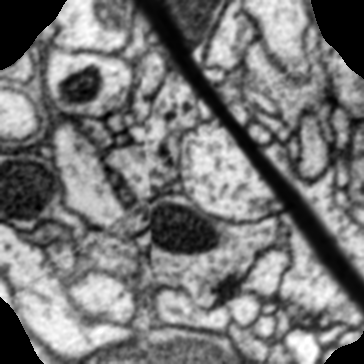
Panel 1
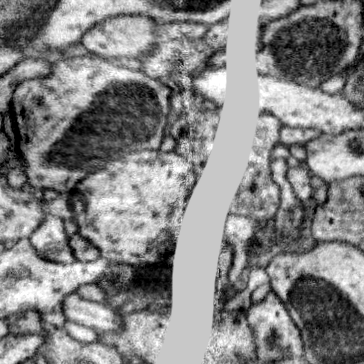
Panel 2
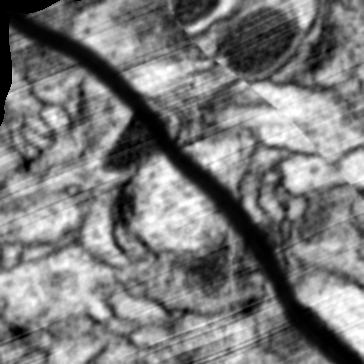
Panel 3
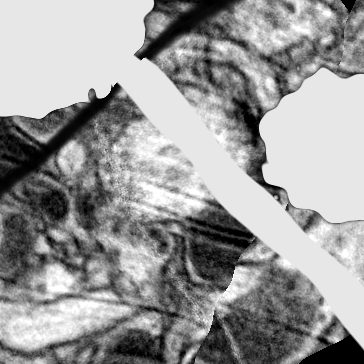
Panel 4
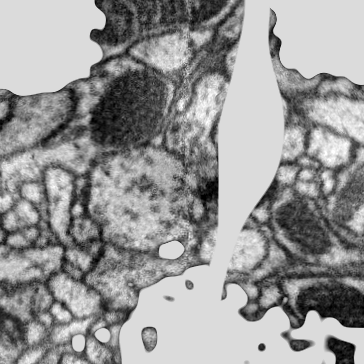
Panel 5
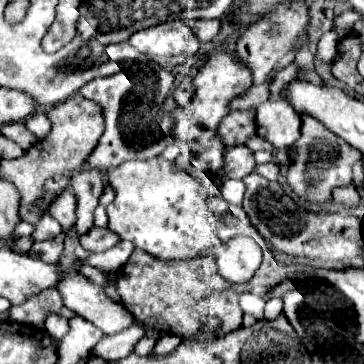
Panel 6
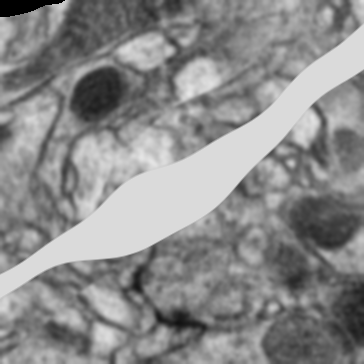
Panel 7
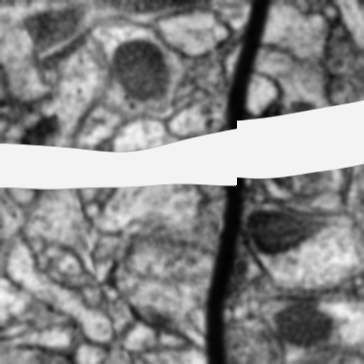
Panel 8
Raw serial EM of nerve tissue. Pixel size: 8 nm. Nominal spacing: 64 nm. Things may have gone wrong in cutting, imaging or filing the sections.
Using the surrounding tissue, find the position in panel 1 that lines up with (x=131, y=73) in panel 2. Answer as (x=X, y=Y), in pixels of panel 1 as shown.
(x=133, y=266)

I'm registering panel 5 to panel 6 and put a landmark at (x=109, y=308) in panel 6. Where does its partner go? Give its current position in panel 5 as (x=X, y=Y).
(x=81, y=292)

